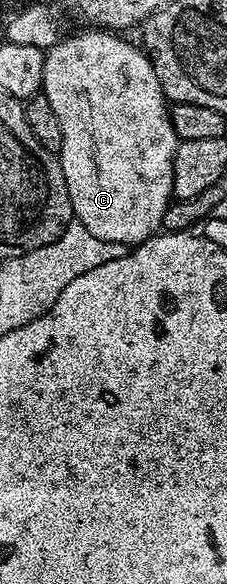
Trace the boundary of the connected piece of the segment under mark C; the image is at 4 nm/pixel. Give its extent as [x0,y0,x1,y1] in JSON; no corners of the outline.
[42,27,179,247]

